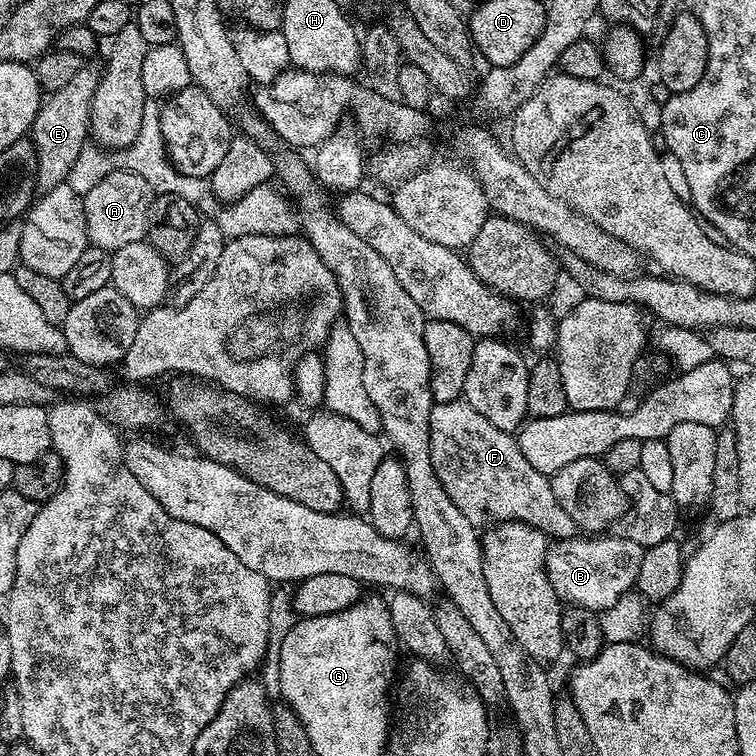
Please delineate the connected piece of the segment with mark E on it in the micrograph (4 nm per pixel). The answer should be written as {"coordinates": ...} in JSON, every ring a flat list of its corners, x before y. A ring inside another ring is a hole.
{"coordinates":[[82,66,78,73,74,74,73,80,68,85,62,86,58,91,51,93,47,100,40,106,33,124,32,141,36,148,37,187,41,191,48,191,67,181,74,162,86,147,90,136,91,120,89,110,92,108,93,96,99,84,99,71,88,66]]}

